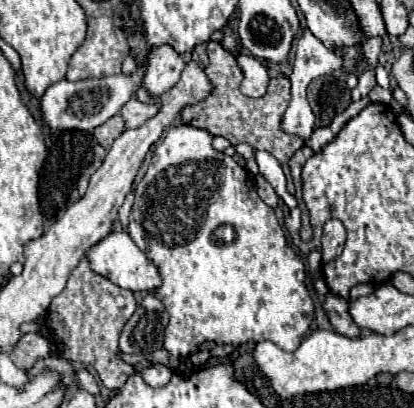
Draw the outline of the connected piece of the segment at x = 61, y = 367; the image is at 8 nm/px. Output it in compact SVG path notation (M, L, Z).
M49 356L49 358L45 358L45 360L37 360L35 366L33 366L27 374L33 376L33 374L37 374L37 372L41 372L41 370L47 370L47 368L53 368L53 370L61 372L65 384L69 384L71 378L73 378L73 368L71 368L71 364L69 364L65 358L61 358L61 356Z

